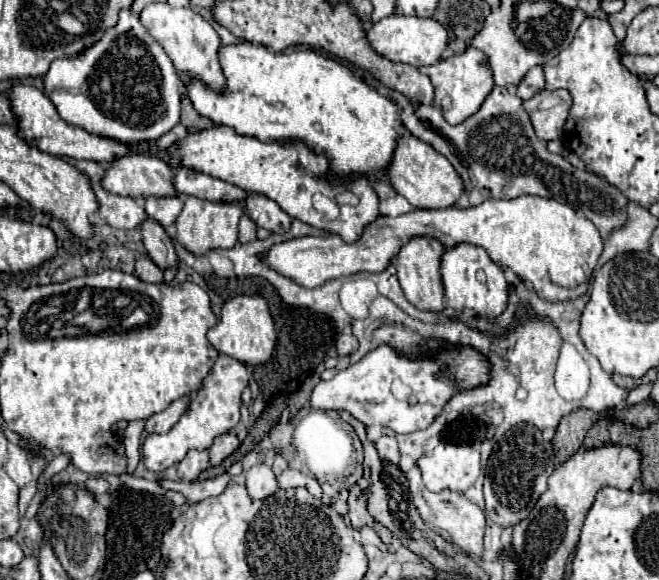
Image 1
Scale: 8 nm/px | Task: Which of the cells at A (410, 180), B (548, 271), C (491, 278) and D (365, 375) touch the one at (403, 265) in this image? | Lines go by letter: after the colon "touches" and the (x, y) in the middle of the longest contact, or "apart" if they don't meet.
A: apart
B: touches (413, 238)
C: touches (441, 278)
D: apart

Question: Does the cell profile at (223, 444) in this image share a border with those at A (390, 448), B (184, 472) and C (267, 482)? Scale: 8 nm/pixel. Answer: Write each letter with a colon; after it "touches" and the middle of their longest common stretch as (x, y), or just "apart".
A: apart
B: touches (209, 457)
C: apart

